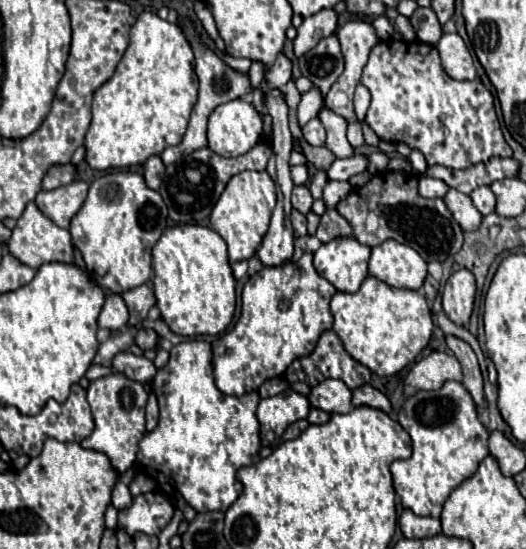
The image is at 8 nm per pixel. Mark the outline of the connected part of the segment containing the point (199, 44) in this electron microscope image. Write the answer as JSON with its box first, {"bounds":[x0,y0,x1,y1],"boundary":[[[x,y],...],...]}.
{"bounds":[160,33,252,165],"boundary":[[[198,33],[188,37],[188,41],[190,41],[190,45],[194,49],[194,55],[196,55],[196,75],[198,75],[198,85],[200,85],[198,87],[198,101],[194,105],[194,111],[192,111],[192,117],[190,117],[190,123],[188,123],[188,129],[186,129],[186,135],[184,135],[182,143],[176,145],[176,147],[166,147],[164,153],[160,155],[166,165],[174,163],[178,157],[182,157],[186,153],[192,153],[192,151],[202,149],[202,147],[208,145],[208,141],[206,141],[206,125],[208,125],[210,113],[218,105],[234,101],[234,99],[240,99],[246,93],[252,93],[252,85],[250,85],[248,73],[240,73],[240,71],[230,69],[212,49],[208,49],[208,45],[202,41],[202,37]]]}

